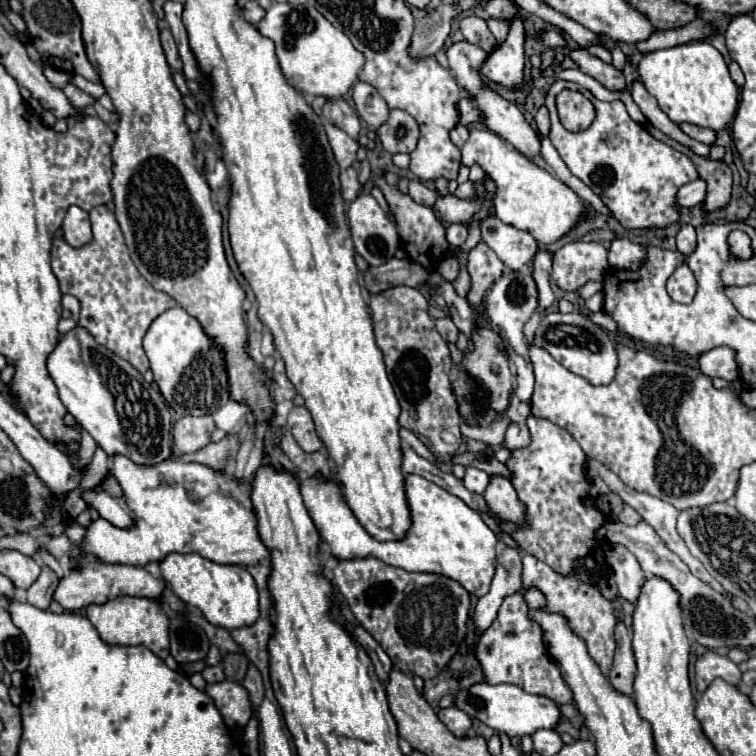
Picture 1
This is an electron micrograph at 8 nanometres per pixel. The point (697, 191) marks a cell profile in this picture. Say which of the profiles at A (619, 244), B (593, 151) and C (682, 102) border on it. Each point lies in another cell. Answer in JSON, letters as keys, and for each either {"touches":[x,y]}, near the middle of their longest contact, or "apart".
{"A":"apart","B":{"touches":[683,185]},"C":"apart"}

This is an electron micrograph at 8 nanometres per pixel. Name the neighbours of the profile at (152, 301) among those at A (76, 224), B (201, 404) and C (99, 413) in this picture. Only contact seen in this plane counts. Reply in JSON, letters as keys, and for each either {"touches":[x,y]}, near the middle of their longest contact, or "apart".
{"A":{"touches":[87,242]},"B":{"touches":[147,331]},"C":{"touches":[110,349]}}

